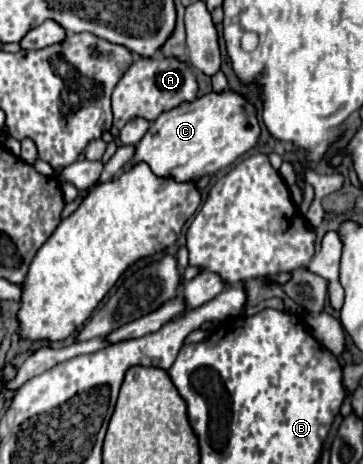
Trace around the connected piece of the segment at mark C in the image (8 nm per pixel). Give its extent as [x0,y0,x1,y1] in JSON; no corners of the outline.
[128,92,260,182]

